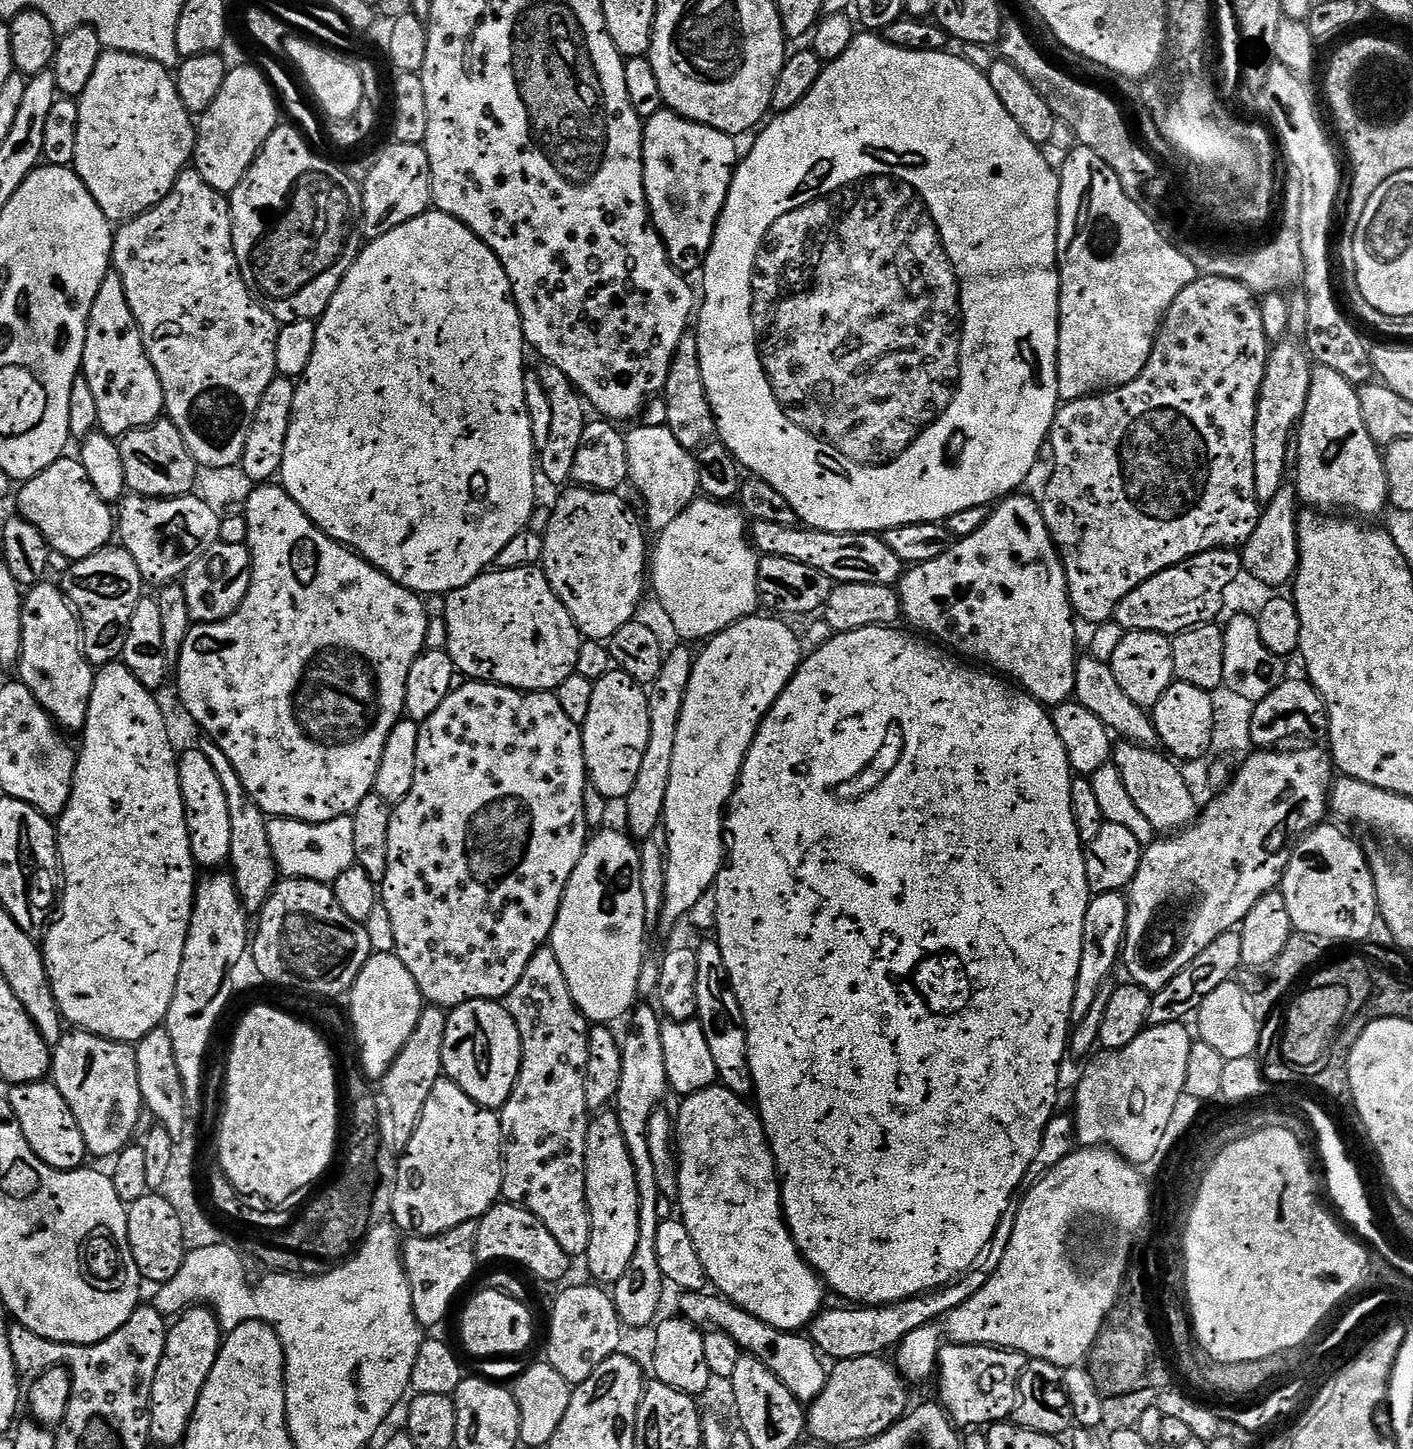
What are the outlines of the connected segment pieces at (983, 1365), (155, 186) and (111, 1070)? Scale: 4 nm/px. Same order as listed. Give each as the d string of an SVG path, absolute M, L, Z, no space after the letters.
M945 1343L940 1350L938 1361L939 1403L960 1426L991 1426L1007 1421L1016 1409L1022 1370L1028 1362L1029 1357L1023 1356L1021 1352L993 1348L987 1344Z
M108 50L101 56L89 84L86 85L86 90L78 97L78 103L80 105L78 112L78 150L74 150L74 171L86 186L86 190L90 190L94 202L98 202L104 217L110 222L127 222L136 220L144 212L150 212L152 209L157 208L172 193L173 188L176 186L176 179L179 178L181 172L189 167L196 150L198 128L194 123L193 113L189 112L188 107L182 102L182 98L178 94L173 73L169 69L162 67L158 62L154 62L145 56L135 56L129 52Z
M68 1030L51 1054L51 1079L58 1085L62 1098L66 1098L74 1118L78 1118L89 1157L119 1156L123 1148L133 1143L139 1114L146 1108L139 1089L136 1048L128 1042L95 1036L93 1032Z

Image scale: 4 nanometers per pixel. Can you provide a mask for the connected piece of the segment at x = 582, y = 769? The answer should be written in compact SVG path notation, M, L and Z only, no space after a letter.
M487 682L464 683L468 684L453 687L446 702L442 702L442 706L438 706L438 710L434 710L434 714L419 725L414 786L410 786L410 794L406 794L406 798L402 798L392 809L386 878L378 888L382 912L384 908L388 924L392 927L394 955L400 959L402 966L406 966L406 970L410 970L410 978L414 978L425 1001L445 1010L457 1008L467 1000L500 1002L508 997L514 986L518 986L518 978L522 978L522 970L530 966L530 958L534 958L534 954L549 943L566 886L590 843L590 829L583 806L583 794L590 787L590 781L584 761L581 725L570 722L570 717L562 711L562 705L553 693L521 692L518 688L504 688Z

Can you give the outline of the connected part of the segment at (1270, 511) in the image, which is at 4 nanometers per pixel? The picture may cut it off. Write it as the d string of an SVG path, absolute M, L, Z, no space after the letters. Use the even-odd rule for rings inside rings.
M1285 482L1274 499L1267 503L1254 534L1242 548L1241 560L1244 563L1244 571L1277 590L1295 579L1300 563L1299 513L1299 489L1295 483ZM1288 492L1292 492L1292 496L1288 496Z

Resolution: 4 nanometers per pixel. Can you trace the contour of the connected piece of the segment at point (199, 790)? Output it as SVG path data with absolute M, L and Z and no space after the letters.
M192 746L189 752L181 751L178 763L184 811L188 813L188 832L192 836L192 857L201 869L219 869L230 860L230 810L226 806L226 790L222 790L218 773L199 747Z

